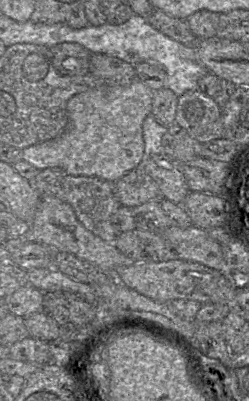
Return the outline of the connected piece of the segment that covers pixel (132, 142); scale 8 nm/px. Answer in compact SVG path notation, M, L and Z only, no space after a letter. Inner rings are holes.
M134 79L126 86L101 85L72 96L67 102L67 128L56 138L22 149L22 160L37 170L62 169L74 176L97 177L111 183L145 161L143 122L152 110L153 90L140 79Z

